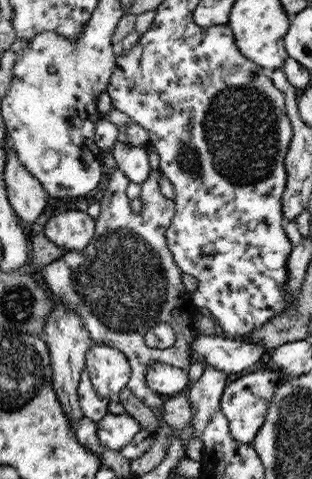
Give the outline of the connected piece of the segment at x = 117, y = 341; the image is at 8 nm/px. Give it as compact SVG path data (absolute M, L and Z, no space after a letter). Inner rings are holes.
M118 168L113 174L109 174L108 186L98 198L100 215L95 220L95 231L92 240L84 251L67 251L62 258L51 262L42 268L42 274L46 276L46 283L50 291L59 300L81 315L81 321L85 323L90 339L93 343L109 344L118 348L128 358L132 368L132 377L127 384L128 389L148 406L158 419L158 428L165 428L166 424L161 407L163 400L146 383L144 369L148 364L158 362L160 364L172 364L188 372L190 364L190 342L193 342L195 316L199 310L193 304L192 296L187 293L182 283L183 272L177 264L168 248L166 229L175 213L174 201L160 193L160 172L150 170L150 176L141 184L142 210L133 212L130 207L130 199L126 197L126 187L129 178ZM160 323L168 323L176 332L176 343L169 348L158 349L146 346L145 335L154 326Z

